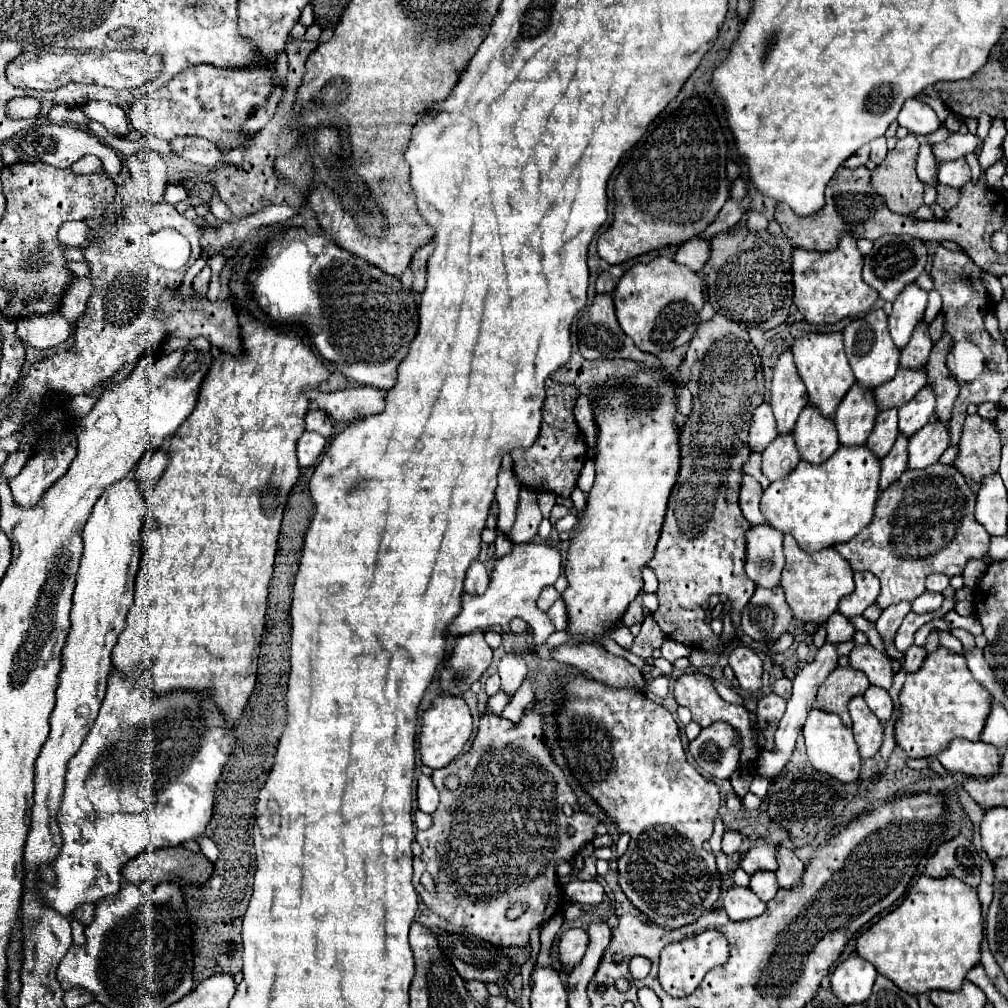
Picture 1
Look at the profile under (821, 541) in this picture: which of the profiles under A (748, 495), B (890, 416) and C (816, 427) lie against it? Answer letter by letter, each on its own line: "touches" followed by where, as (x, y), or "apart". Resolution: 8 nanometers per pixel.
A: touches (761, 509)
B: touches (872, 452)
C: touches (823, 461)

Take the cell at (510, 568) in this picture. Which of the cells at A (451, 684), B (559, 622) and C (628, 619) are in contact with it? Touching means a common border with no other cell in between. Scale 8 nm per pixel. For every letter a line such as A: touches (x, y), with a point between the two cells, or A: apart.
A: touches (471, 632)
B: touches (550, 621)
C: apart

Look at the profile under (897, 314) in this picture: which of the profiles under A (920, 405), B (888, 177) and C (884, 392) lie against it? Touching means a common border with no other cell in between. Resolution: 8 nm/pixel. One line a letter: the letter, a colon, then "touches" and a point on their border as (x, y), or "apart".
A: apart
B: apart
C: apart

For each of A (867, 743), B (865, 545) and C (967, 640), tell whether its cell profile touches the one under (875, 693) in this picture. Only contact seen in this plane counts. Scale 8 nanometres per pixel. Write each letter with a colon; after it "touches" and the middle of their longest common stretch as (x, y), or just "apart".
A: touches (872, 710)
B: apart
C: apart

